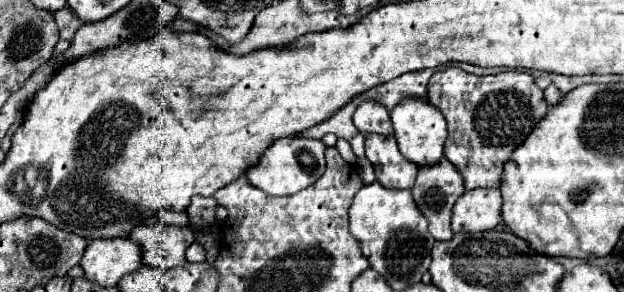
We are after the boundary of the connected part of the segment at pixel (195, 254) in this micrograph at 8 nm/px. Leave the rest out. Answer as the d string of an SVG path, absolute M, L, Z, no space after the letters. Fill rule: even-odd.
M194 242L194 244L190 246L186 258L188 258L188 262L204 262L204 260L206 260L206 250L202 248L202 244Z

